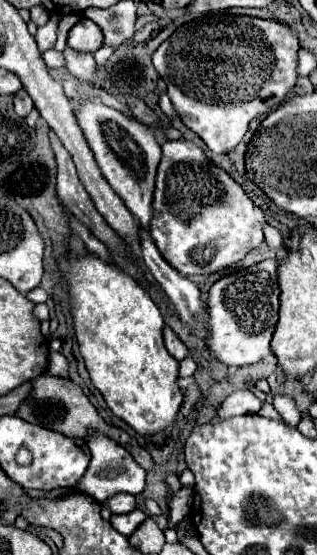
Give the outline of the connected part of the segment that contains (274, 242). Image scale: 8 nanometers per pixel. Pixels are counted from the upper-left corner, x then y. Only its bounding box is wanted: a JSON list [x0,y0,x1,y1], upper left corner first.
[263,224,283,250]

